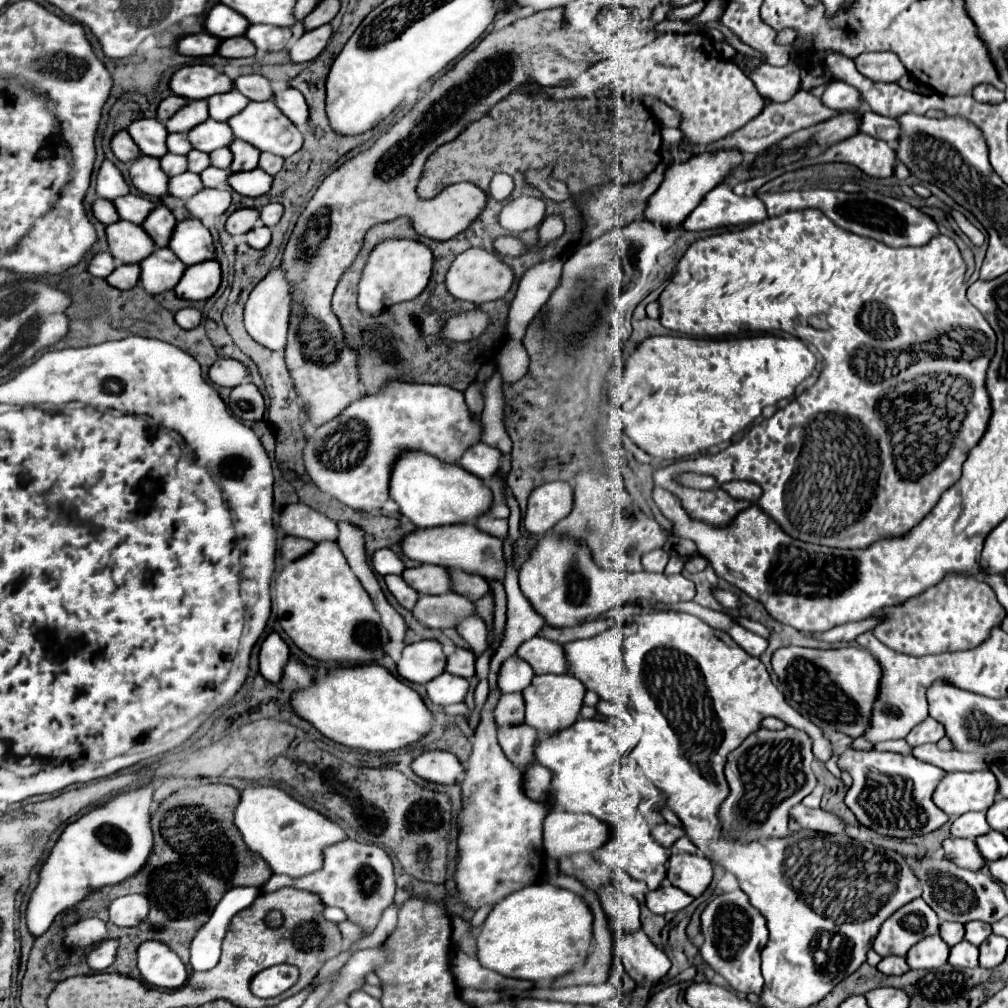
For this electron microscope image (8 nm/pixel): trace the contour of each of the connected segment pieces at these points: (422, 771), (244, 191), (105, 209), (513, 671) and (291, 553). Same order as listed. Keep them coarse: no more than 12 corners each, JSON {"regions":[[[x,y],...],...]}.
{"regions":[[[424,752],[414,774],[432,784],[456,784],[464,774],[450,752]],[[256,168],[230,174],[230,186],[242,196],[264,196],[274,176]],[[98,198],[92,212],[106,226],[120,220],[110,200]],[[510,656],[498,674],[502,692],[522,692],[534,678],[532,666]],[[286,536],[282,540],[282,558],[294,562],[314,550],[312,540]]]}

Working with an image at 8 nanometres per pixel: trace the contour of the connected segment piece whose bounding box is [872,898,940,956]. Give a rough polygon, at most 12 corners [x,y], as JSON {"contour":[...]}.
{"contour":[[922,898],[882,924],[872,948],[906,956],[908,948],[938,934],[940,920]]}

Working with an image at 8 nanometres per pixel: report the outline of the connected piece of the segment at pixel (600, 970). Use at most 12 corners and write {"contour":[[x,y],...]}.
{"contour":[[600,904],[594,912],[596,948],[580,970],[558,980],[552,988],[600,984],[612,964],[612,934]]}

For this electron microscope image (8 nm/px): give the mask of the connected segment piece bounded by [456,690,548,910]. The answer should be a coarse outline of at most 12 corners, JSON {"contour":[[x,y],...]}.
{"contour":[[488,696],[464,764],[456,888],[478,910],[544,880],[548,808]]}

